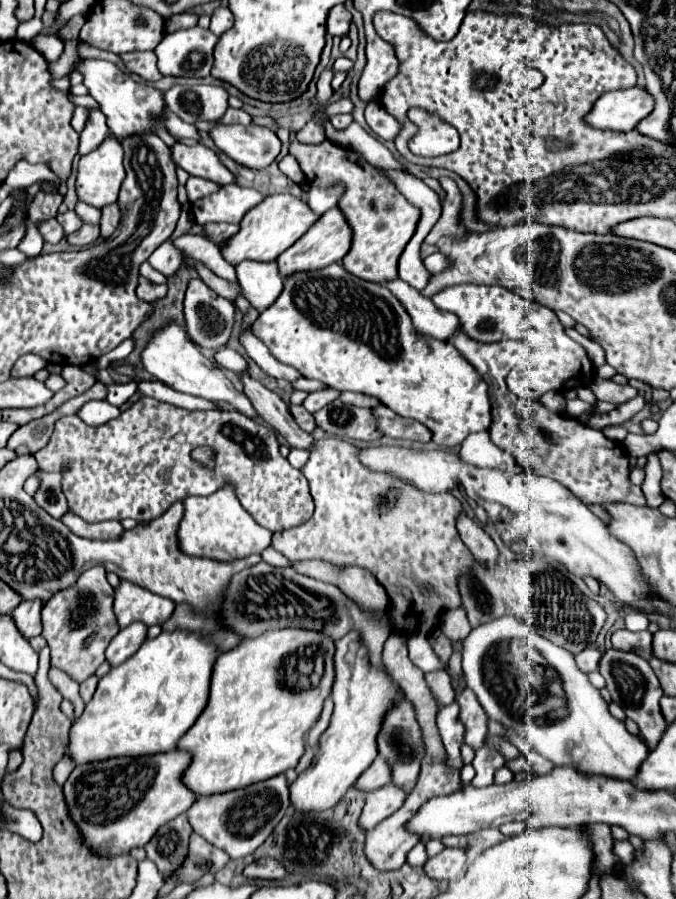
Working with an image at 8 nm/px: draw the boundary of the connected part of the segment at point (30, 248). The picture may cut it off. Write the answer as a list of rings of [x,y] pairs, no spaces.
[[[26,219],[27,231],[25,237],[18,245],[18,249],[25,253],[29,258],[38,256],[43,248],[44,240],[40,232],[35,225]]]

